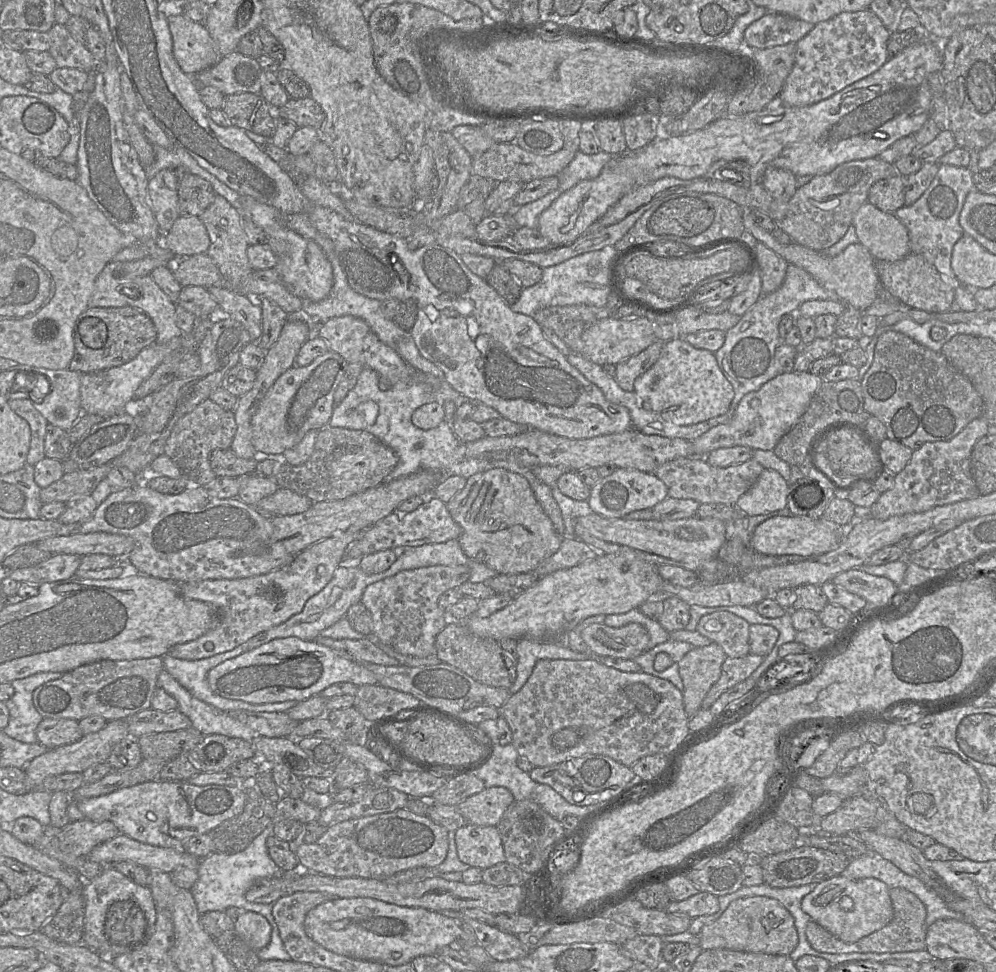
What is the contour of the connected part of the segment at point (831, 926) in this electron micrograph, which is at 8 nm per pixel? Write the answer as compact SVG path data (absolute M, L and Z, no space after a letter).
M836 875L816 884L801 901L802 910L838 939L853 943L886 926L894 911L890 888L876 878L849 879Z

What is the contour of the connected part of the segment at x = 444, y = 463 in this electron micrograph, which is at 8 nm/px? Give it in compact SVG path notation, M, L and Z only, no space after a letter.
M364 368L356 385L348 392L341 403L334 406L328 426L350 430L363 430L377 437L390 447L399 461L394 470L385 478L390 482L419 470L430 470L441 475L441 481L450 476L469 478L490 468L488 458L467 458L465 443L453 432L451 423L443 421L430 430L422 430L411 422L413 412L419 407L434 402L432 387L414 383L405 388L392 387L386 391L379 388L378 373L371 368Z

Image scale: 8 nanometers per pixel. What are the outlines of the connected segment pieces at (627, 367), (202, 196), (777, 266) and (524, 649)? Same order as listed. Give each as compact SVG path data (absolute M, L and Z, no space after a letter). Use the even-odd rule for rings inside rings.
M656 341L642 352L616 364L615 380L623 390L634 391L636 378L656 363L661 354L663 344L660 341Z
M188 172L178 182L177 194L179 214L197 217L211 204L215 196L209 182Z
M761 242L754 248L762 280L762 295L768 295L778 290L784 282L788 263Z
M528 639L517 641L516 679L509 688L510 696L518 692L530 677L534 666L541 659L588 660L593 654L576 652L566 645L554 642L541 642Z

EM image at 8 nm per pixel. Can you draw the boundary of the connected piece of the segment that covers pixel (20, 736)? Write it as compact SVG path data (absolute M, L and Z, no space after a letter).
M39 672L11 682L14 694L5 701L9 721L2 730L10 738L26 744L37 742L36 729L43 717L33 704L33 691L40 685L59 679L64 673Z

